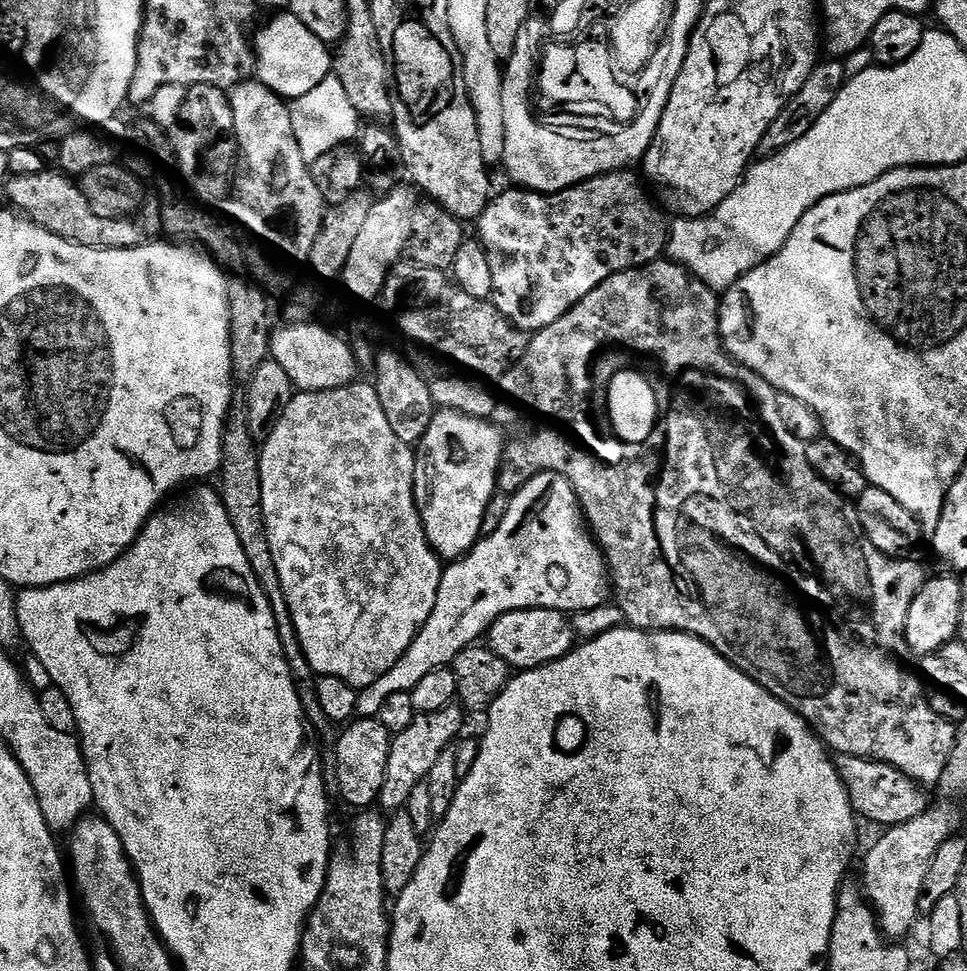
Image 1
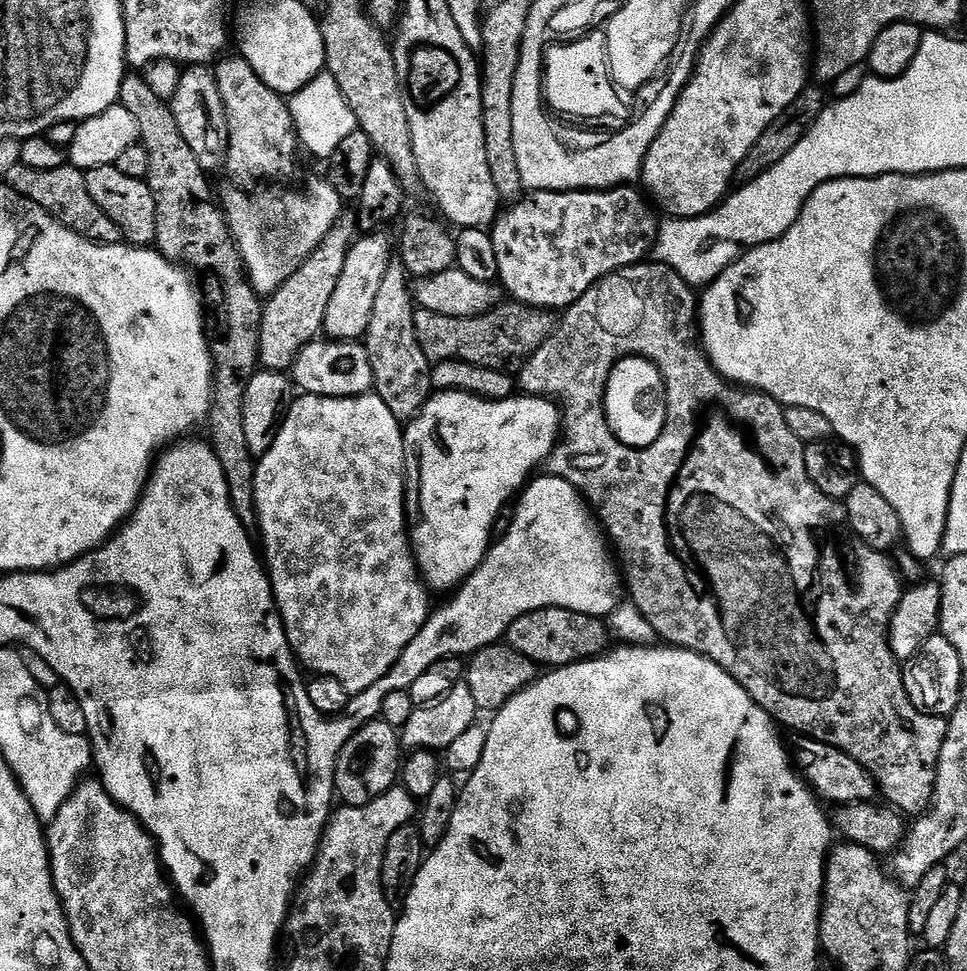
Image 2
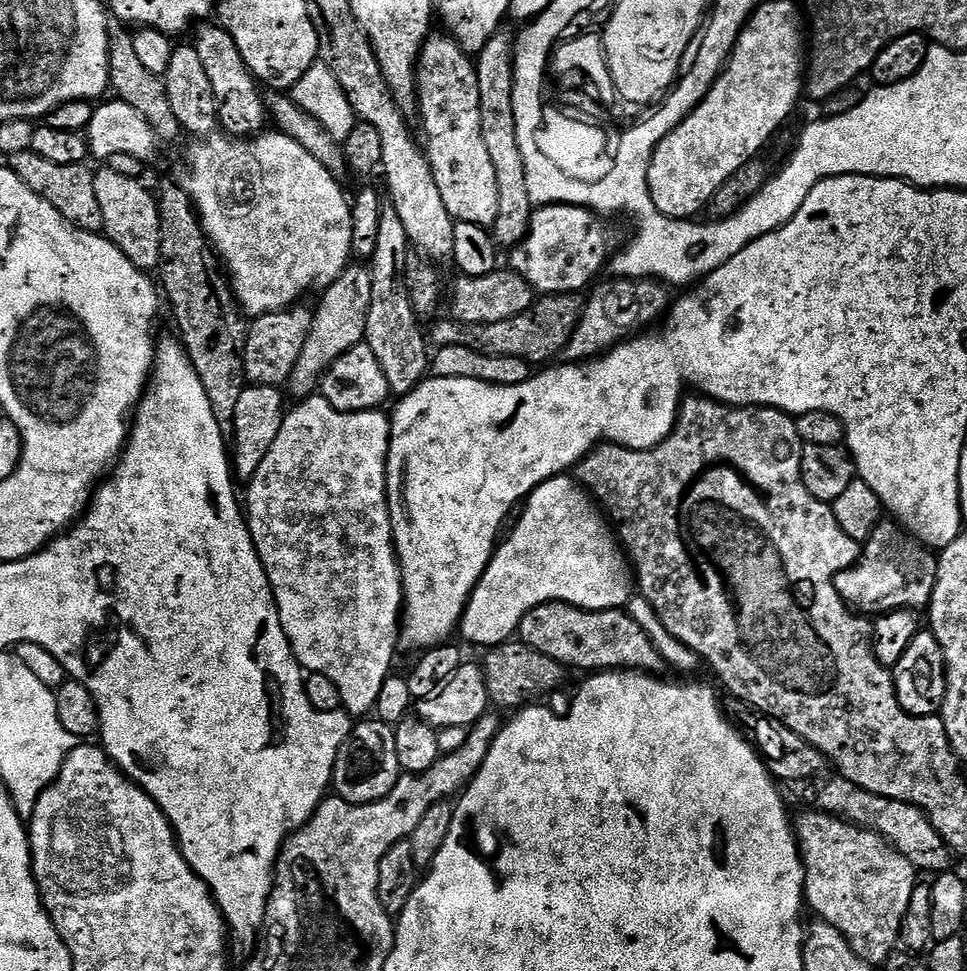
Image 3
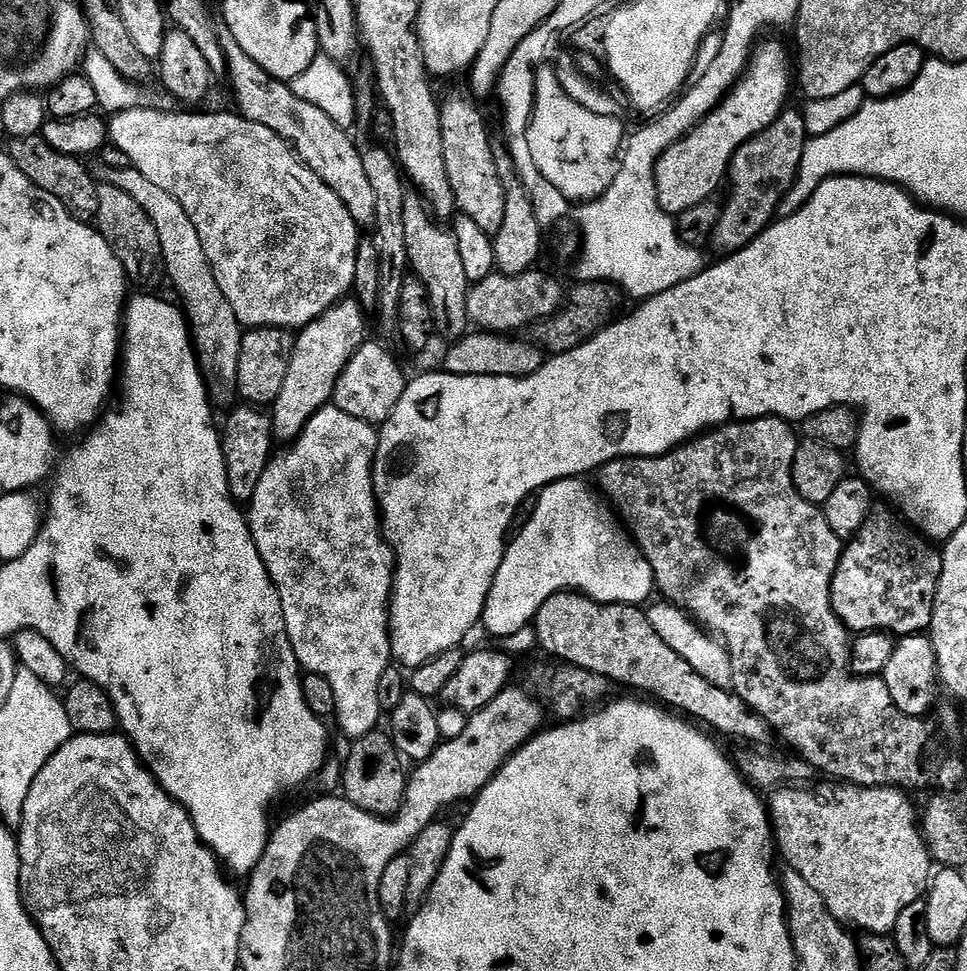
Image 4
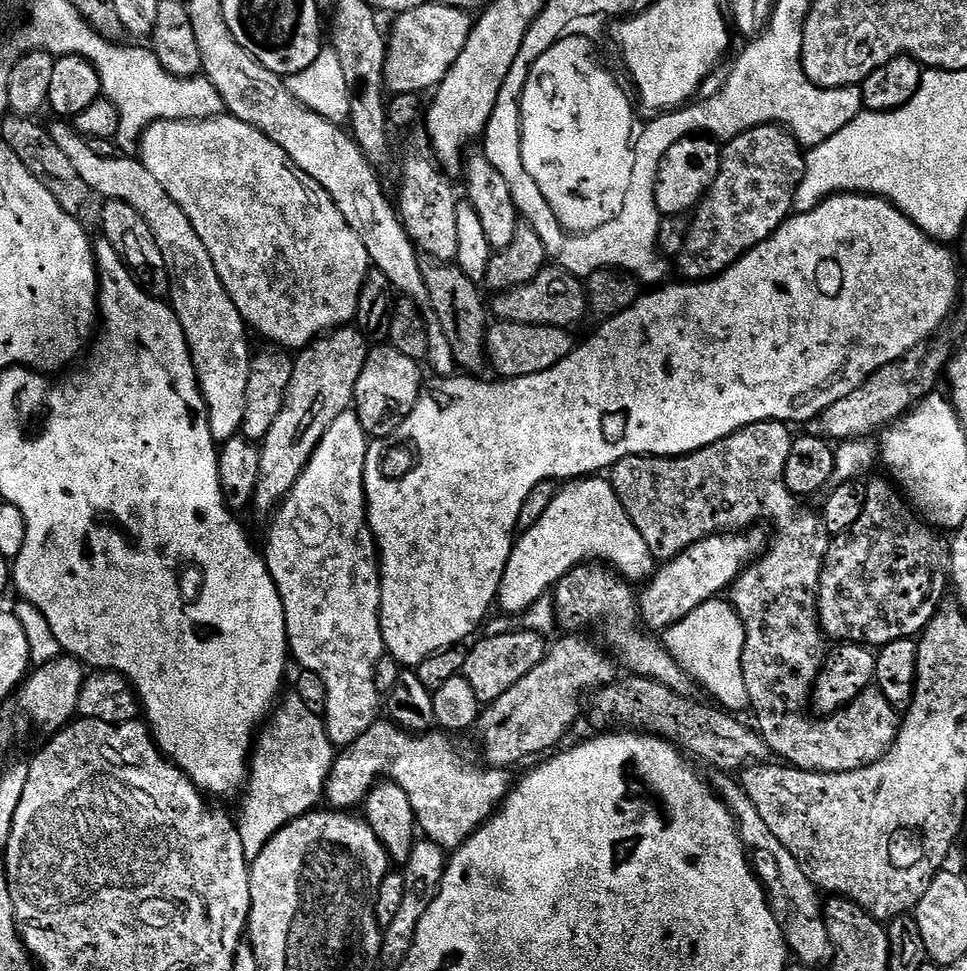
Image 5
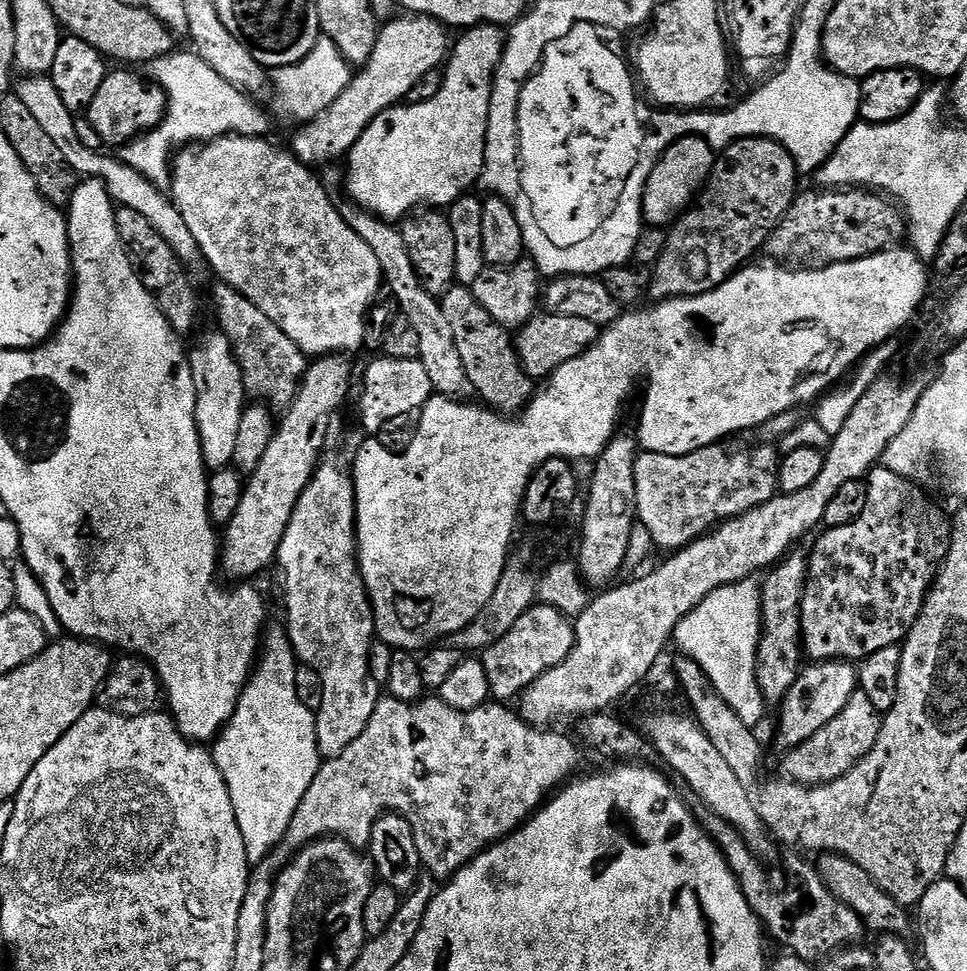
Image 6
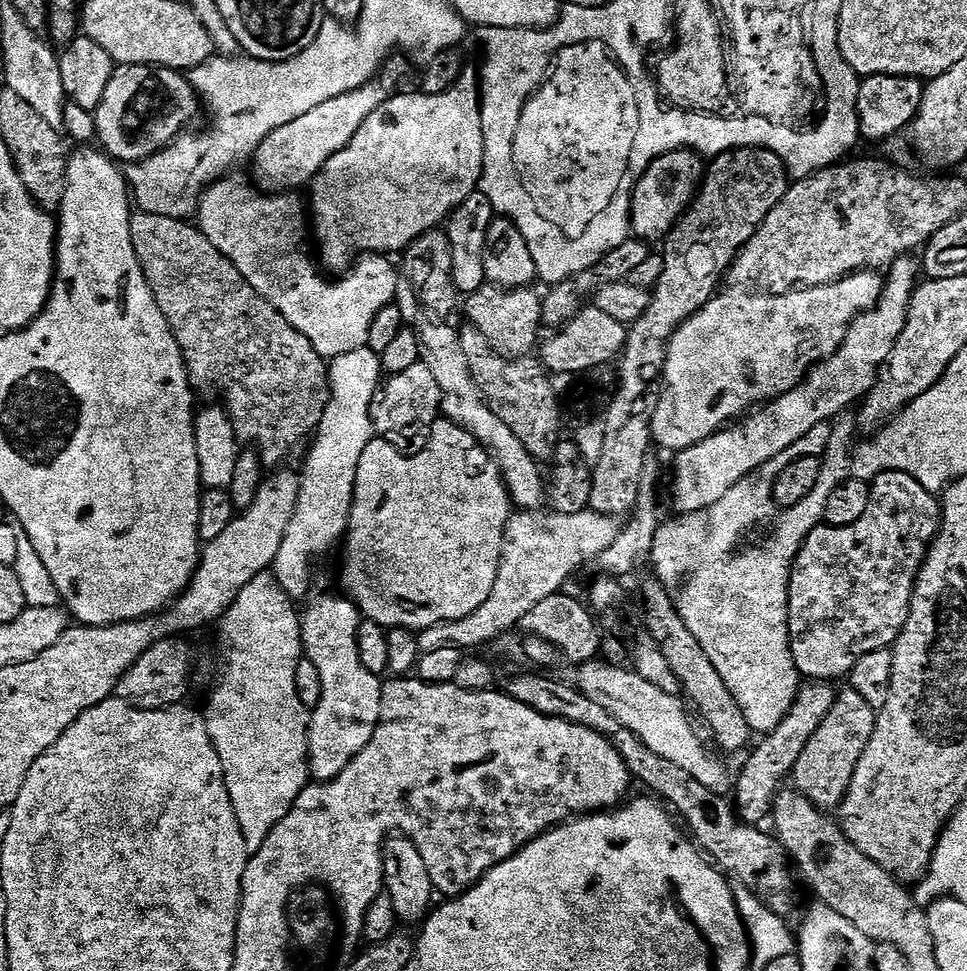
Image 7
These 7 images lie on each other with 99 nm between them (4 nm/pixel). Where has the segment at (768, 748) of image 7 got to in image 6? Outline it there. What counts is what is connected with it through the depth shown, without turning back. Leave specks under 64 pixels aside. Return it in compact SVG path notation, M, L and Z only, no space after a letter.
M821 660L812 662L803 670L797 671L796 680L790 690L779 701L780 721L776 724L776 744L780 750L797 748L802 742L814 738L826 722L834 722L846 702L860 687L860 673L855 663L846 660Z

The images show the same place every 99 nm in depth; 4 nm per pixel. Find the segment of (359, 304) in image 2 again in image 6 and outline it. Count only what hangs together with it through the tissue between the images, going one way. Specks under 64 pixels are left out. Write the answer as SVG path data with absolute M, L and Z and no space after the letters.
M333 354L313 359L308 365L308 371L300 382L300 389L296 397L292 399L282 419L279 421L274 438L270 446L266 446L266 454L254 470L252 475L247 477L242 502L238 505L238 511L234 518L227 524L222 532L222 572L228 575L232 582L248 582L251 576L264 572L268 567L277 563L282 538L286 534L286 526L290 526L290 518L294 514L294 506L298 506L298 498L306 490L311 482L312 476L316 473L321 463L320 455L324 452L324 444L329 443L329 432L334 421L337 419L336 411L340 403L348 396L348 379L352 376L352 368L348 365L349 357L344 354Z

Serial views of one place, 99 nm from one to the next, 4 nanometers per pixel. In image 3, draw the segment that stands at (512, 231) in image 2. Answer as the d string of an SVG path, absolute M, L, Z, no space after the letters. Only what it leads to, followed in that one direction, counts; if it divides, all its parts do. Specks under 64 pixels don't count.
M546 204L537 207L533 211L526 238L519 246L511 249L511 271L526 278L536 294L560 296L564 292L583 293L583 288L587 289L603 268L605 271L613 255L612 232L608 224L605 217L582 206Z

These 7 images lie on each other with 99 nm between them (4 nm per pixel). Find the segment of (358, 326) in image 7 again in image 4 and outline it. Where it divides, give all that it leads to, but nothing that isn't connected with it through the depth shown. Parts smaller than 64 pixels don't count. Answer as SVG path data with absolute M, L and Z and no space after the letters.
M141 106L125 112L117 112L107 121L108 139L118 150L123 150L130 158L133 168L137 168L150 182L155 182L161 190L166 190L182 202L182 210L190 214L190 222L194 222L194 230L198 230L198 238L202 238L202 250L206 250L206 258L210 258L210 266L214 270L214 278L218 278L218 290L226 294L226 302L234 309L234 318L238 318L241 329L250 328L286 328L299 330L310 322L317 320L330 306L345 299L353 291L355 278L356 251L362 239L361 229L356 227L354 218L350 218L350 210L342 206L338 194L305 166L291 146L274 130L262 126L258 122L250 122L245 116L232 112L200 112L204 110L180 110L184 112L163 112L160 108Z

